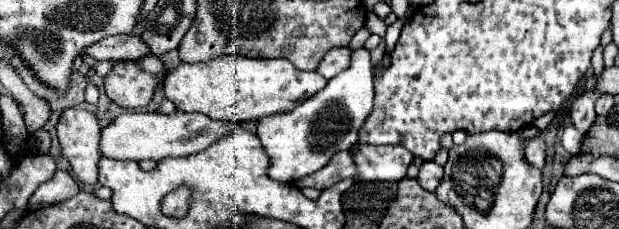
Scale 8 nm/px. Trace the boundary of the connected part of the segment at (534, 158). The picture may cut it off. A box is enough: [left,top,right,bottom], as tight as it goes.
[524,135,546,169]

